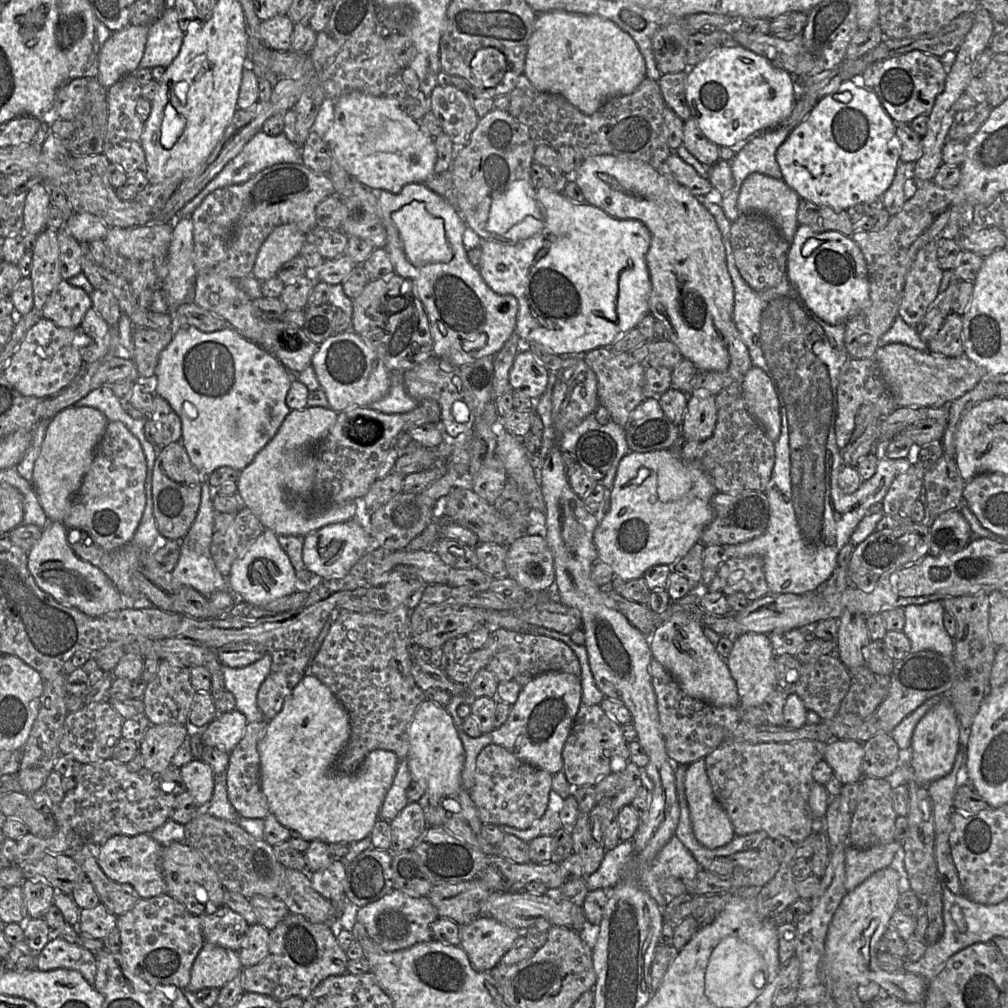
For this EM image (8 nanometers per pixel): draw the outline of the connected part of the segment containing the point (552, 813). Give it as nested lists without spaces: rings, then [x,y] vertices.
[[[551,790],[545,813],[530,828],[519,830],[507,825],[500,825],[499,828],[505,834],[514,835],[527,843],[540,836],[553,836],[556,831],[562,828],[560,811],[563,808],[563,805],[564,799]]]

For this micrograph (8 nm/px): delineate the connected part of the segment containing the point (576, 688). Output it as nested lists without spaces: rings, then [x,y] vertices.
[[[546,672],[536,676],[521,688],[506,722],[489,734],[494,744],[554,775],[563,769],[563,746],[581,705],[579,678],[565,672]]]

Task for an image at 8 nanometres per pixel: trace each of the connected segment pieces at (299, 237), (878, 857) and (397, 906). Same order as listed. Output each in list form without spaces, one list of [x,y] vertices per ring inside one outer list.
[[[293,224],[278,226],[261,245],[250,275],[260,282],[276,277],[283,264],[300,255],[307,240],[307,234]]]
[[[904,840],[878,845],[869,849],[848,847],[845,853],[845,888],[852,891],[876,871],[889,867],[893,860],[904,853]]]
[[[393,889],[379,900],[358,908],[356,912],[356,921],[364,925],[371,939],[386,952],[406,949],[417,943],[432,940],[431,925],[438,917],[435,907],[427,896],[412,897],[398,889]]]

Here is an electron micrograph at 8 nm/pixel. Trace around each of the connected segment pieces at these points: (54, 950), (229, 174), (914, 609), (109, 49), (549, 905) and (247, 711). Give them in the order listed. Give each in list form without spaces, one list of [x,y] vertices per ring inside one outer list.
[[[52,936],[37,955],[37,970],[49,971],[58,968],[76,970],[90,985],[94,985],[96,956],[76,943]]]
[[[259,131],[245,144],[242,151],[236,157],[228,162],[195,197],[183,206],[180,210],[181,216],[191,217],[204,198],[211,192],[223,187],[245,183],[263,169],[280,163],[302,164],[301,147],[291,143],[283,132],[277,136],[269,136]]]
[[[942,601],[911,604],[903,608],[905,625],[903,632],[911,643],[911,652],[931,650],[943,656],[953,656],[954,639],[947,633]]]
[[[132,25],[115,31],[99,53],[99,82],[109,88],[128,74],[134,74],[143,57],[150,25]]]
[[[549,890],[546,894],[533,895],[526,891],[494,892],[480,903],[480,917],[491,917],[520,932],[534,925],[537,918],[545,918],[552,926],[561,926],[579,933],[585,926],[586,917],[582,907],[563,897],[560,891]]]
[[[266,653],[262,659],[245,667],[221,665],[225,689],[233,694],[236,710],[245,715],[248,723],[266,720],[257,705],[257,694],[271,664],[272,656]]]

